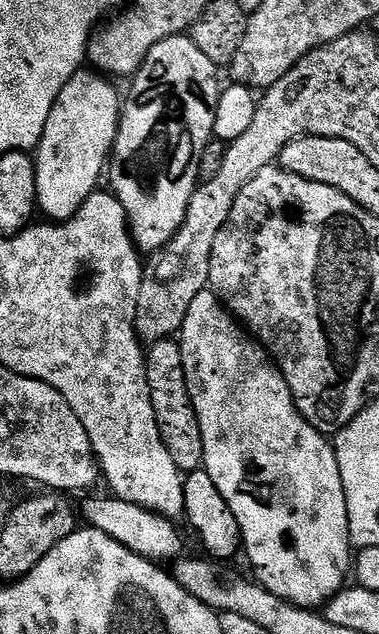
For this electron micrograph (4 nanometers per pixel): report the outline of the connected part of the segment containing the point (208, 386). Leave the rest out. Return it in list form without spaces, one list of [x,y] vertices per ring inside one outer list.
[[[207,289],[196,293],[196,301],[188,305],[188,313],[182,322],[180,332],[180,346],[182,348],[182,364],[186,374],[186,384],[190,390],[190,403],[194,412],[198,415],[200,425],[200,437],[202,438],[202,467],[212,477],[216,489],[220,489],[220,497],[232,509],[236,521],[240,525],[242,534],[242,546],[244,555],[250,558],[254,566],[253,578],[267,587],[276,597],[285,599],[287,603],[303,609],[318,609],[327,601],[334,598],[339,591],[347,586],[346,575],[352,571],[352,544],[350,542],[350,530],[348,529],[348,505],[344,485],[340,477],[340,465],[334,456],[334,448],[331,440],[317,431],[312,424],[307,423],[305,417],[298,412],[298,406],[294,404],[292,393],[284,381],[281,371],[268,358],[267,352],[235,320],[229,311],[222,306],[217,295]]]

